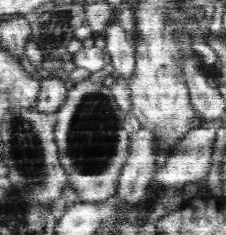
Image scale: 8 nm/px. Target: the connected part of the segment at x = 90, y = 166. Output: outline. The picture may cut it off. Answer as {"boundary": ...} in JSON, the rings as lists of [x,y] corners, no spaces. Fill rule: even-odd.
{"boundary":[[[78,80],[76,83],[69,83],[69,90],[64,105],[60,111],[53,116],[55,124],[55,140],[59,151],[59,160],[68,174],[68,183],[75,189],[82,202],[104,203],[116,195],[118,177],[124,167],[129,154],[131,144],[130,133],[123,131],[124,117],[126,113],[120,110],[110,88],[98,81]]]}

